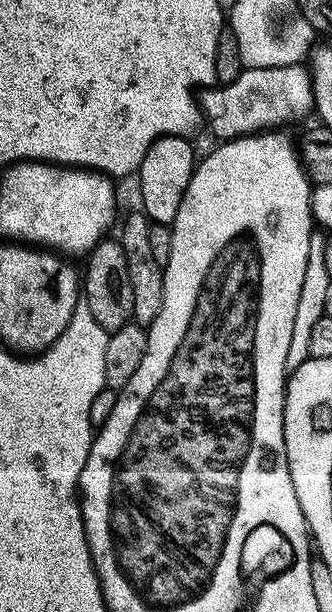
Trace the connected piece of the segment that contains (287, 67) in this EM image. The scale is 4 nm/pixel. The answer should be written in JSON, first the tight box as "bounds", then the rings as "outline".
{"bounds":[200,63,315,142],"outline":[[[287,63],[280,68],[270,70],[243,70],[238,78],[230,85],[220,89],[216,87],[207,90],[200,99],[207,126],[211,127],[213,133],[219,138],[219,142],[233,142],[239,138],[247,138],[251,135],[276,131],[296,121],[304,121],[315,112],[314,82],[311,70],[307,66],[293,65]]]}

